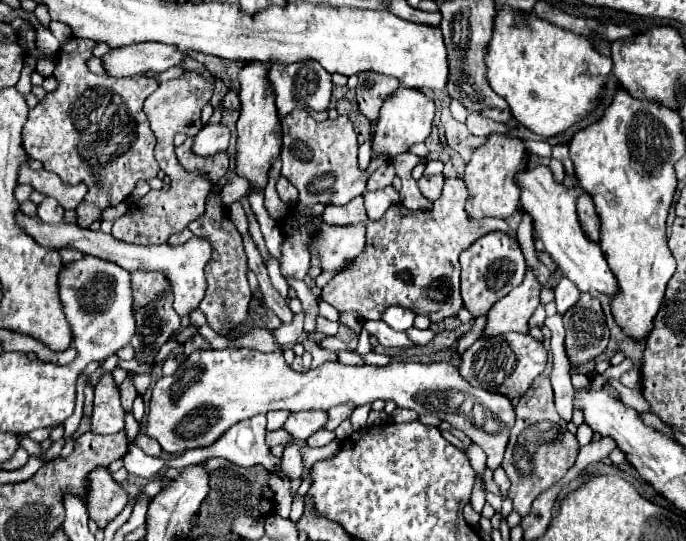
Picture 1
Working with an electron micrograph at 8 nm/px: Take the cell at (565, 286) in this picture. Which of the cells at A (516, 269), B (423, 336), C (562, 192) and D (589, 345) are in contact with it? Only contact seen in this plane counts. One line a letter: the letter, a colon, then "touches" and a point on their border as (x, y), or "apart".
A: apart
B: apart
C: touches (573, 283)
D: touches (572, 305)

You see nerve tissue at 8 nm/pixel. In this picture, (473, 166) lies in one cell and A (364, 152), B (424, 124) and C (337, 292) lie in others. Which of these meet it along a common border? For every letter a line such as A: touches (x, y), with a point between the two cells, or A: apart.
A: apart
B: apart
C: touches (478, 218)

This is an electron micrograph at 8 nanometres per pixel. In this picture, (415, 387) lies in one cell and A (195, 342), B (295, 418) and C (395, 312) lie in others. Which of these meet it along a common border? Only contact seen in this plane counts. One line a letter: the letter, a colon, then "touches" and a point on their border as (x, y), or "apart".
A: touches (197, 350)
B: touches (309, 409)
C: apart

